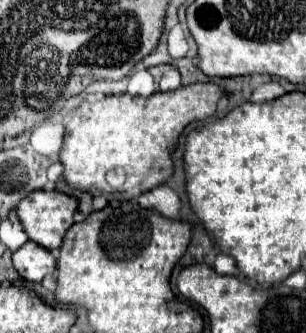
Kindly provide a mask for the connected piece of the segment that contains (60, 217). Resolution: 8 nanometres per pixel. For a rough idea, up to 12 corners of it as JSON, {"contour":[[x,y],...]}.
{"contour":[[32,191],[16,205],[28,239],[62,245],[78,201]]}

